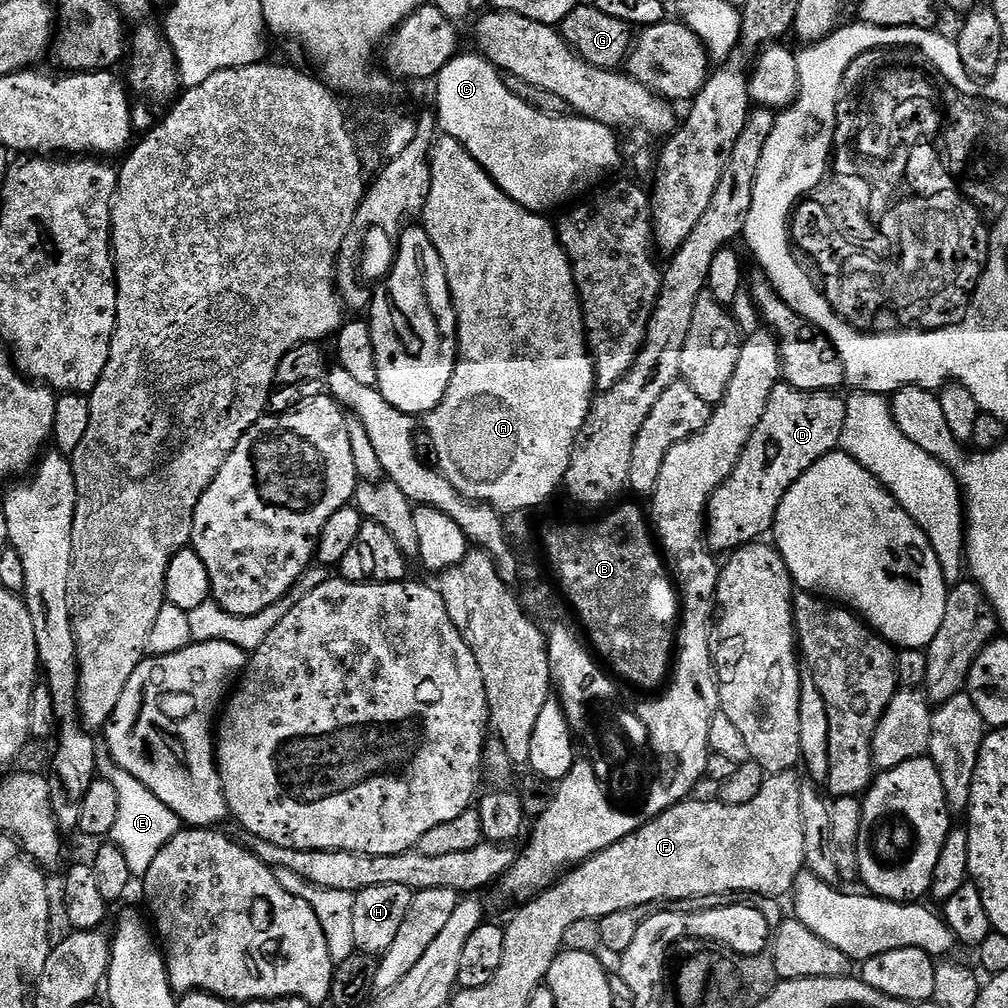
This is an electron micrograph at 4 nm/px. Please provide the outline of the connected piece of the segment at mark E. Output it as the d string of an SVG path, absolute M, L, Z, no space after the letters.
M101 755L98 768L103 779L109 780L114 790L118 790L118 822L114 822L111 843L116 844L122 854L126 854L132 877L143 878L146 870L150 870L154 858L158 858L158 850L162 850L162 846L166 846L170 838L182 831L182 821L174 814L174 810L170 810L170 806L166 806L166 802L158 802L156 795L150 794L150 790L142 786L142 782L138 782L134 774L117 766L111 756Z

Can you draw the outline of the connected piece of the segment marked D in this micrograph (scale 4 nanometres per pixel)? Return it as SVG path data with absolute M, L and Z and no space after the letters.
M778 383L766 402L762 422L738 458L738 466L724 485L708 499L706 539L713 553L731 553L745 544L759 541L763 532L773 531L778 506L790 486L814 462L840 448L842 426L846 420L845 401L831 392L803 392Z

